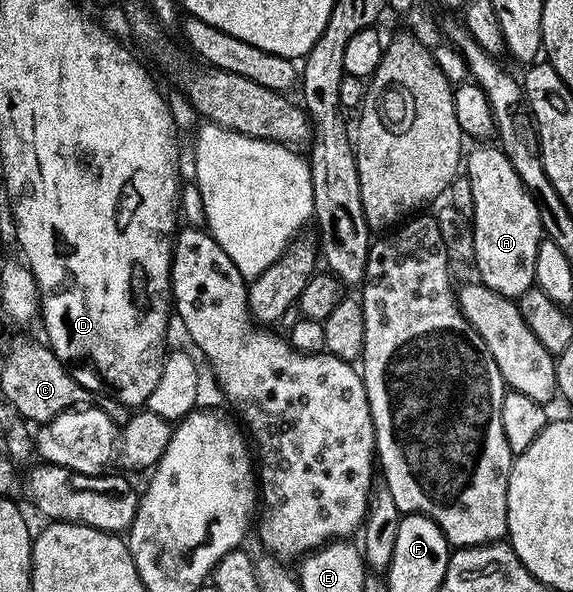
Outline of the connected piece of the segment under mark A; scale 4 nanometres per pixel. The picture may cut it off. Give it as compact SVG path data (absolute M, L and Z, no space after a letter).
M477 145L473 152L468 152L463 163L463 171L471 185L471 197L473 198L473 218L471 220L474 237L474 255L472 262L477 263L477 271L480 282L491 288L495 293L505 295L511 300L520 300L523 293L527 293L535 285L536 277L536 253L538 244L543 239L541 222L539 221L539 209L535 209L535 201L531 201L531 193L519 181L519 173L500 146L485 147L489 145Z

